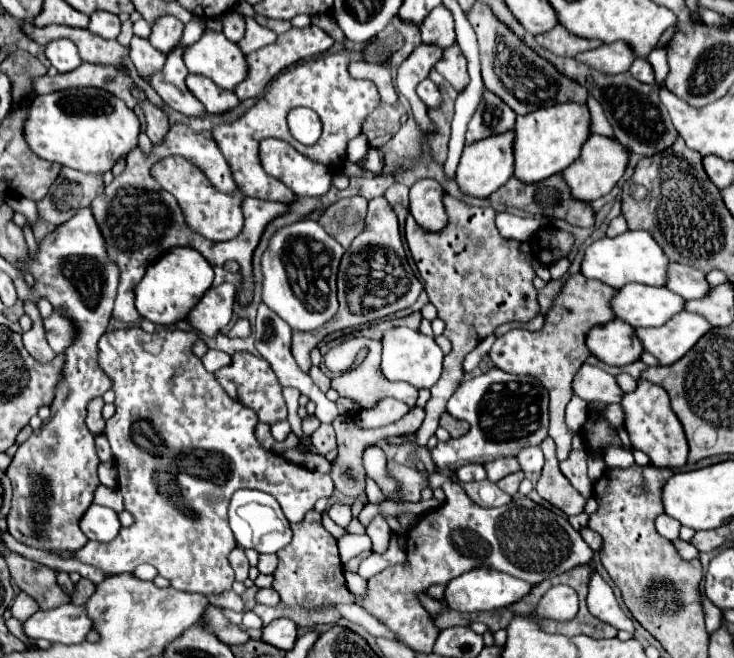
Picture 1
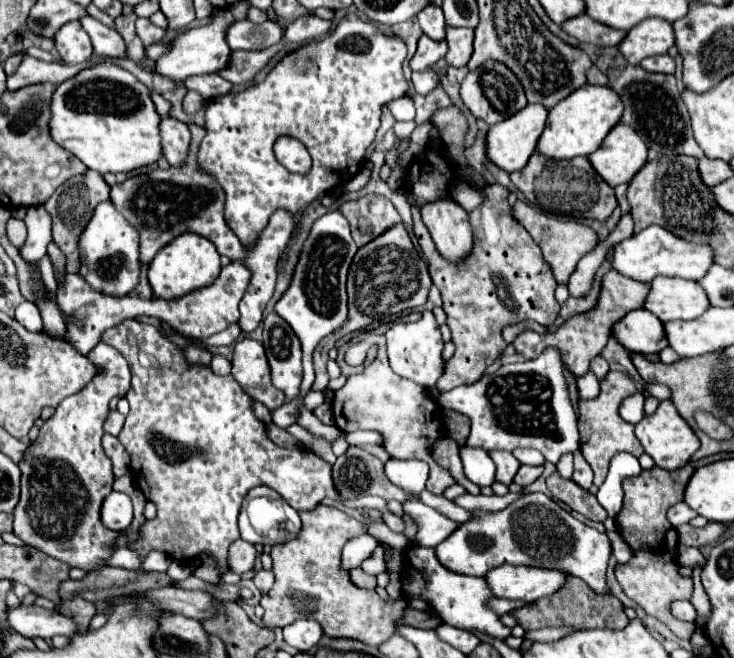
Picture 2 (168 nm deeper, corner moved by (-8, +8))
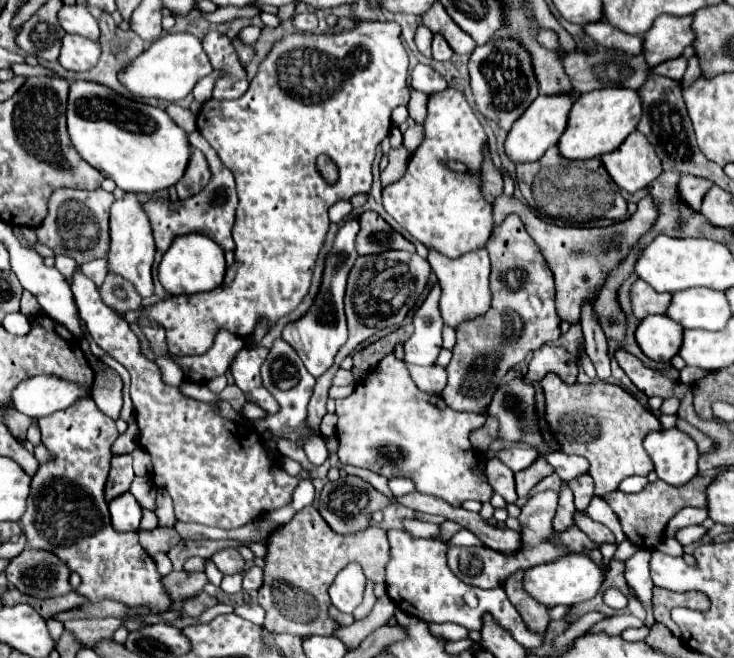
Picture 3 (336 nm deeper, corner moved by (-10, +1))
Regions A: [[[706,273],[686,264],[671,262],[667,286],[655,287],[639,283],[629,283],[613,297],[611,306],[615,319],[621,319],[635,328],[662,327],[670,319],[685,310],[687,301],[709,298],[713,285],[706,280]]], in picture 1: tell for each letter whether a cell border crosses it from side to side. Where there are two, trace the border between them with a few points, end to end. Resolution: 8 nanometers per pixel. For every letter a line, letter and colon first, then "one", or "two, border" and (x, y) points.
A: two, border (666, 286), (676, 293), (686, 301)

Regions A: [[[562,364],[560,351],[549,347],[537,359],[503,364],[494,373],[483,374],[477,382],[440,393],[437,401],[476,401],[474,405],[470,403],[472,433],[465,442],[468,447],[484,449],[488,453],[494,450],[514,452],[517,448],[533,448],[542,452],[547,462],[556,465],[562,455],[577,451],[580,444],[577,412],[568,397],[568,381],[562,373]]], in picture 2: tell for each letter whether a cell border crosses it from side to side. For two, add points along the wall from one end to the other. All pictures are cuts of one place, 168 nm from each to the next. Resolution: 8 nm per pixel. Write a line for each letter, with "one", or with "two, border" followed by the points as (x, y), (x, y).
A: one

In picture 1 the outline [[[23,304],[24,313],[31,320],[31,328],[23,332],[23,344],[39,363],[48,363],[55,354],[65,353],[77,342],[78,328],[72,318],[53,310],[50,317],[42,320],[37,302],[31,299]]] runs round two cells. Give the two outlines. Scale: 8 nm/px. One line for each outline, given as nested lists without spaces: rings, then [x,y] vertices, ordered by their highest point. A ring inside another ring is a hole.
[[[31,299],[24,301],[23,304],[24,313],[31,320],[31,328],[28,332],[23,332],[24,347],[34,359],[39,360],[39,363],[48,363],[54,359],[55,352],[48,343],[46,330],[42,317],[40,317],[40,311],[38,311],[37,302]]]
[[[53,310],[52,315],[43,320],[46,337],[55,354],[65,353],[77,342],[78,328],[72,318],[65,316],[59,310]]]

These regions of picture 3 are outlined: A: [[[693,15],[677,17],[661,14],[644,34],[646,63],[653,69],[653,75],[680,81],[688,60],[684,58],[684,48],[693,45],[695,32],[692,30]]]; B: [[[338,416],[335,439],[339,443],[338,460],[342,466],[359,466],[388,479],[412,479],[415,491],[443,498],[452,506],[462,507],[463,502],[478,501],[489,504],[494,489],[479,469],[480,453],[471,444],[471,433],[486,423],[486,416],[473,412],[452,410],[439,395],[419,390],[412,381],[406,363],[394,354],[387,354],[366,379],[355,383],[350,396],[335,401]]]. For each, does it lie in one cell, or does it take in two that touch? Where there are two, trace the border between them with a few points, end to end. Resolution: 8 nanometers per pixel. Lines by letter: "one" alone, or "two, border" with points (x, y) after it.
A: two, border (681, 56), (665, 59), (652, 68)
B: one

